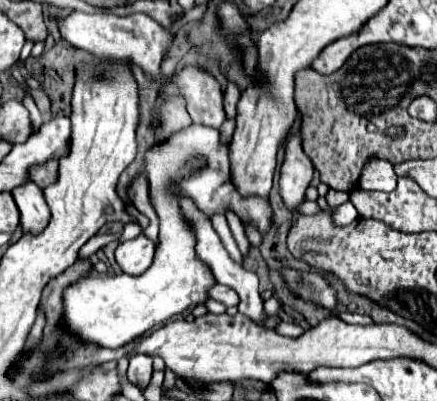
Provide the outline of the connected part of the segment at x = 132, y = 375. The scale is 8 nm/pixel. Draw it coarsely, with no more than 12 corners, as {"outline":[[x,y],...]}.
{"outline":[[134,355],[128,367],[132,383],[150,383],[152,357]]}

